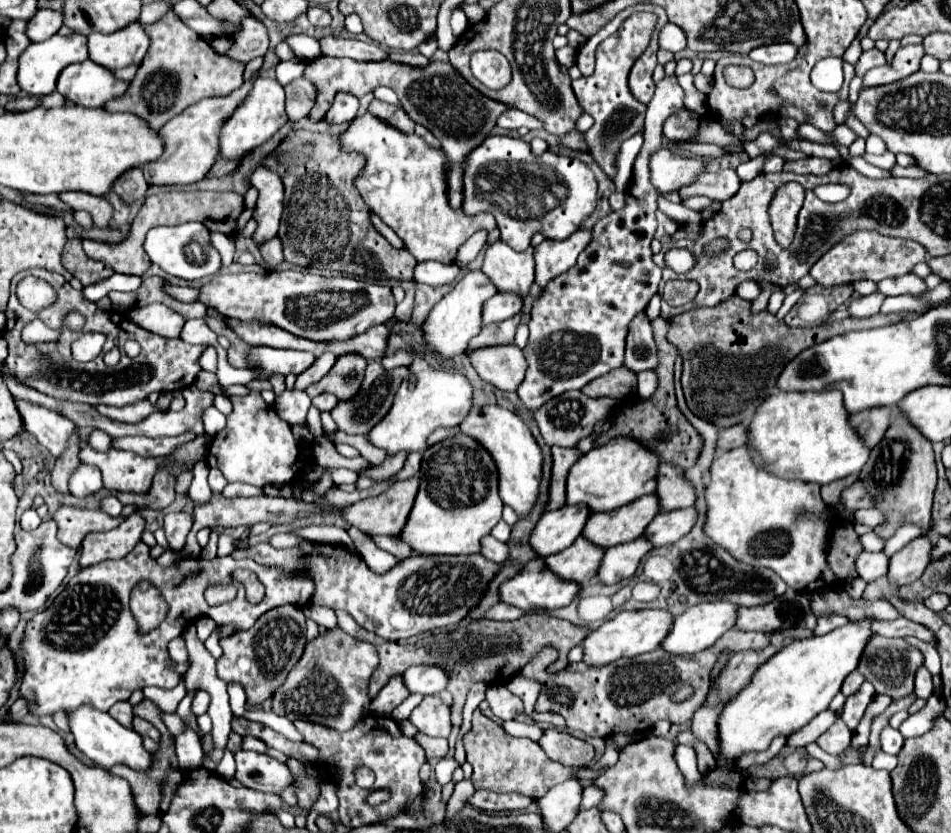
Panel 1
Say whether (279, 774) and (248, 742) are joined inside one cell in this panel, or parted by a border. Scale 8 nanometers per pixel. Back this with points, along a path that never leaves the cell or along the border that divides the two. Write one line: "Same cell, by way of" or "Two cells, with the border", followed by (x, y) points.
Two cells, with the border (242, 748), (247, 751), (255, 751), (255, 753), (270, 755), (271, 757), (274, 757), (275, 759), (278, 759), (281, 762)

